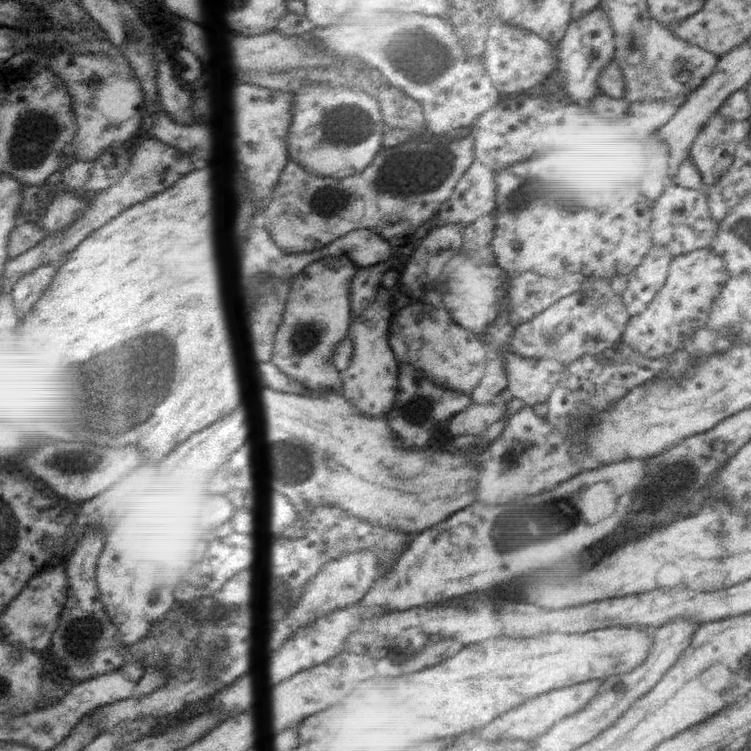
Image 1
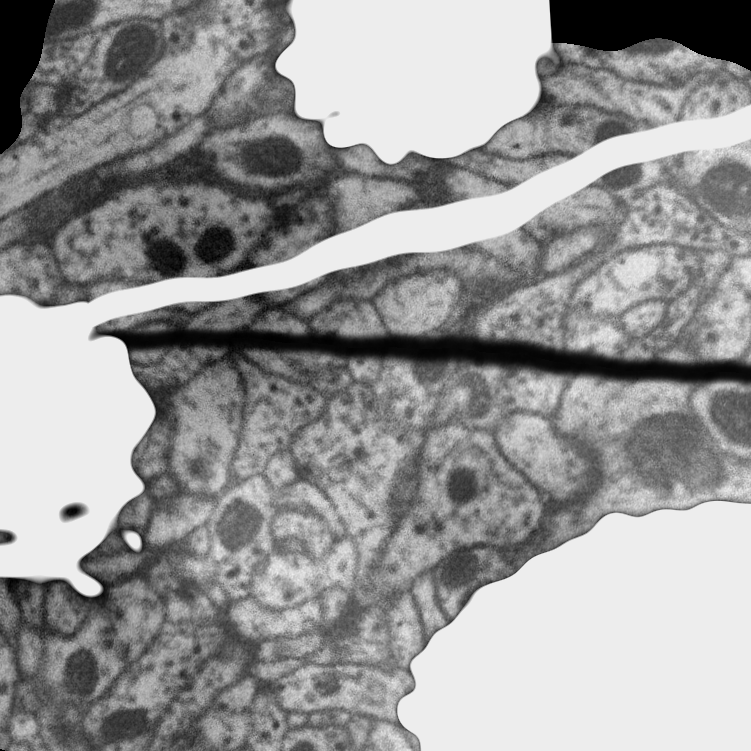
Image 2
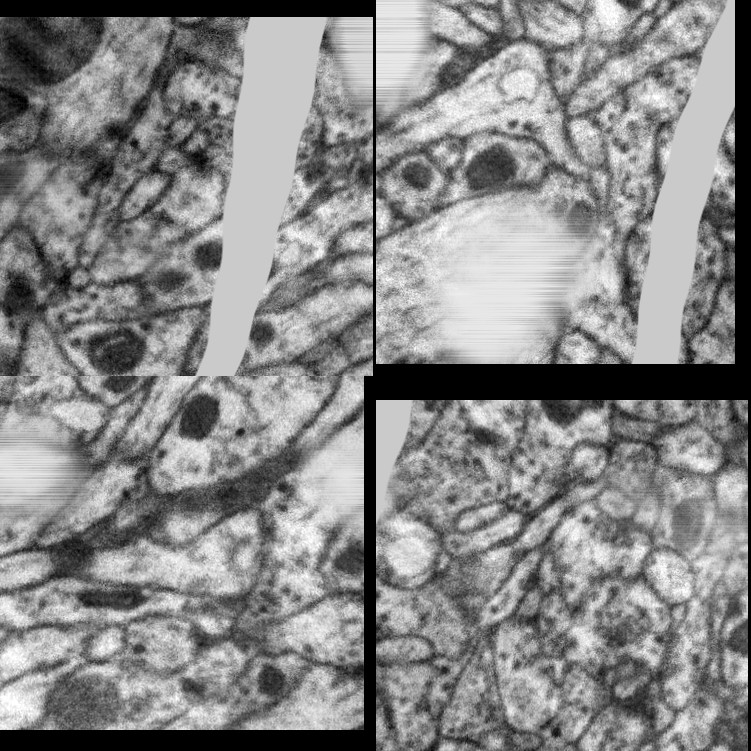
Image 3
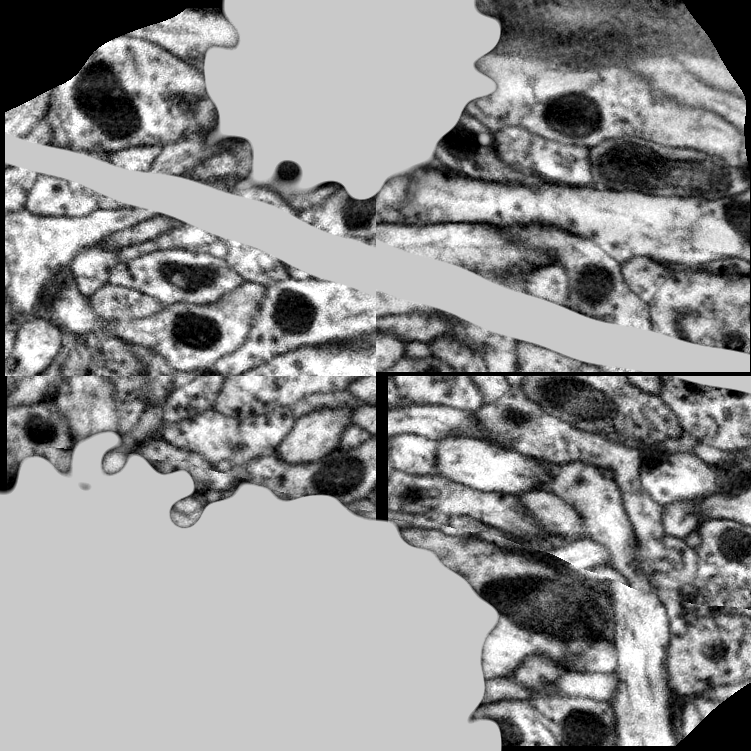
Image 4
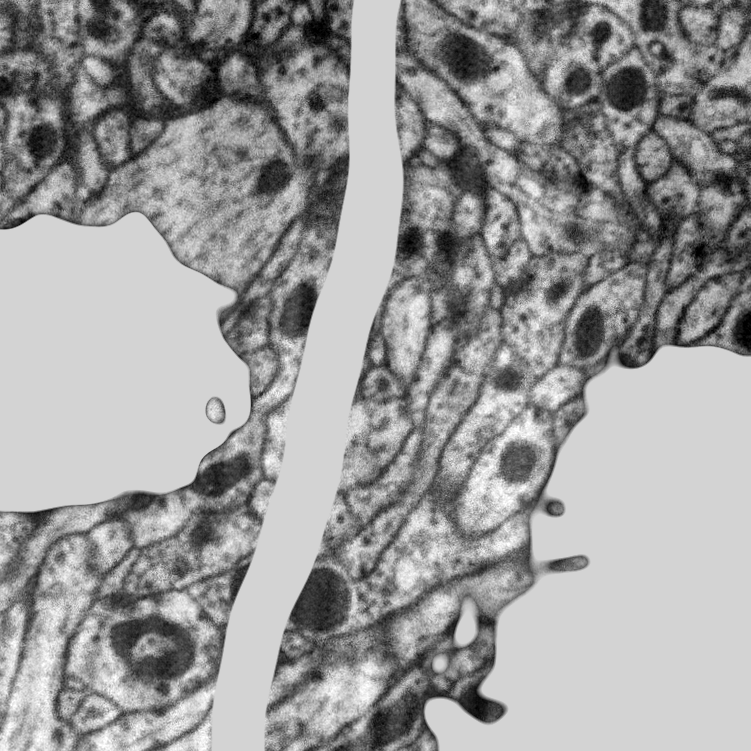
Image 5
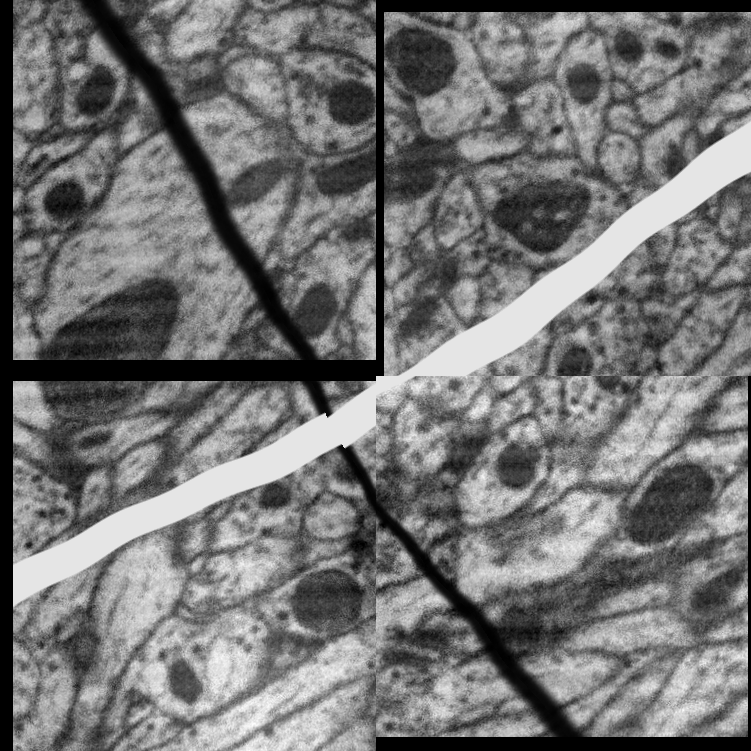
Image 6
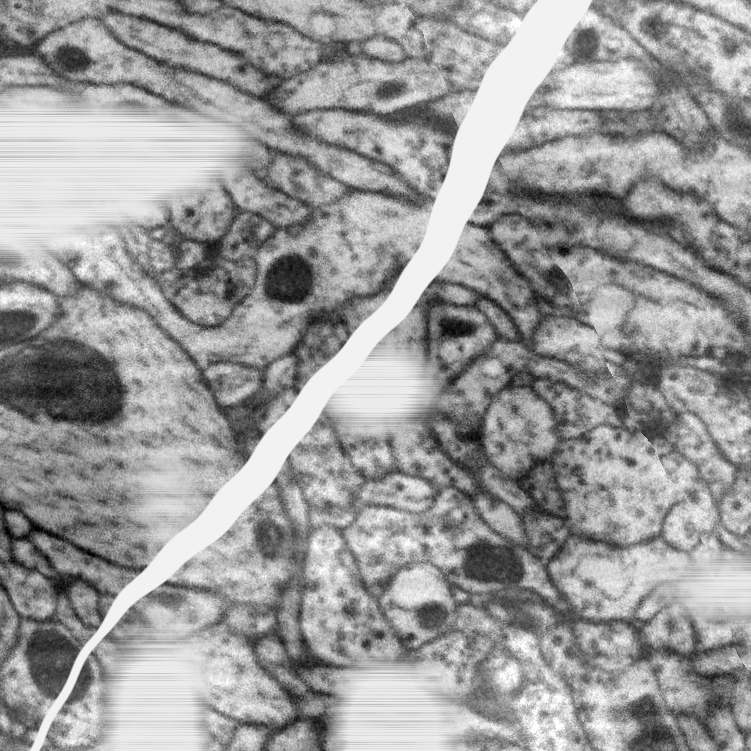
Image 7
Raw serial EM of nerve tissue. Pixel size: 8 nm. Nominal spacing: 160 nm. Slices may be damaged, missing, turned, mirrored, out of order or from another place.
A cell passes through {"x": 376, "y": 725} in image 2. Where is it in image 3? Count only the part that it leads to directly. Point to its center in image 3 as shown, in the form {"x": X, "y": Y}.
{"x": 555, "y": 27}

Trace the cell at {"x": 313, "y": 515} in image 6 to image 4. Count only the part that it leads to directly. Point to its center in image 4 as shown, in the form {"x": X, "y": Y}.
{"x": 490, "y": 262}

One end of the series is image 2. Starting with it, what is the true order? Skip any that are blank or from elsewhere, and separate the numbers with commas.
2, 3, 7, 1, 6, 5, 4

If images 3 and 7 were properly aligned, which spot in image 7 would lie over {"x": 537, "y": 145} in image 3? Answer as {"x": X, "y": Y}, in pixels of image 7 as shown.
{"x": 231, "y": 612}

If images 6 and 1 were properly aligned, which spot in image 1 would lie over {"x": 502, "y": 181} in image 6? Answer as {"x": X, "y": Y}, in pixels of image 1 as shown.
{"x": 499, "y": 179}

